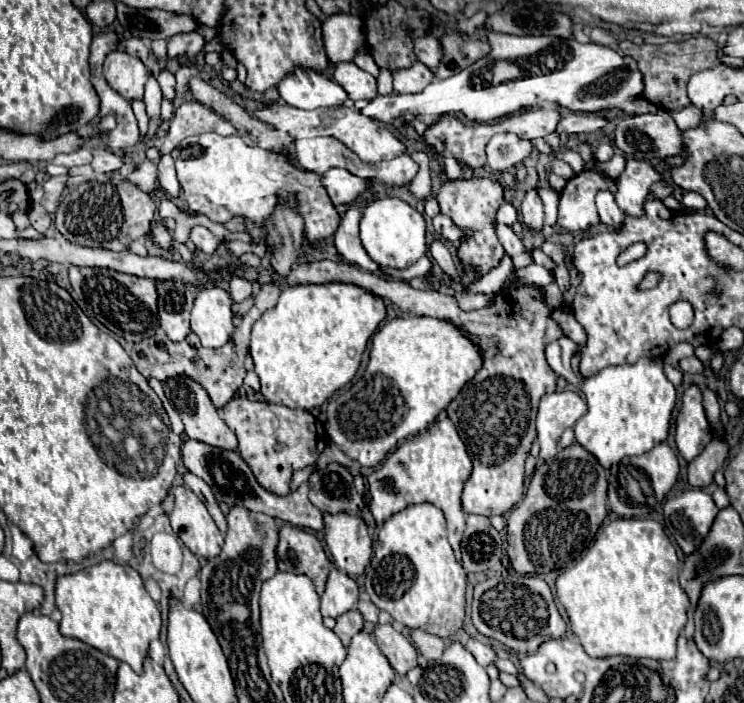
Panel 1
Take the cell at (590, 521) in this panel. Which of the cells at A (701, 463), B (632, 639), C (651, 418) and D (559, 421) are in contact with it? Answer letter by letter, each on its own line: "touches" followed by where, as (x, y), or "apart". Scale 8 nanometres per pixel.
A: apart
B: touches (583, 550)
C: touches (592, 454)
D: touches (550, 457)

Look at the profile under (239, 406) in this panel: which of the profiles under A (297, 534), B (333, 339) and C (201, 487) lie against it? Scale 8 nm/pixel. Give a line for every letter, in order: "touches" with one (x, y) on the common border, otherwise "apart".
A: apart
B: touches (287, 407)
C: apart

